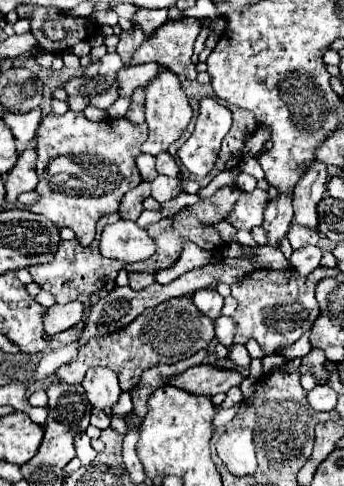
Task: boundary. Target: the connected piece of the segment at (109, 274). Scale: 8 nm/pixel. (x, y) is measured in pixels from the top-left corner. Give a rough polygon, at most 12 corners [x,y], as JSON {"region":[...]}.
{"region":[[61,241],[50,264],[30,266],[56,302],[80,300],[88,312],[114,286],[118,262],[92,246]]}

